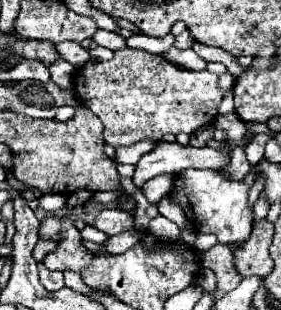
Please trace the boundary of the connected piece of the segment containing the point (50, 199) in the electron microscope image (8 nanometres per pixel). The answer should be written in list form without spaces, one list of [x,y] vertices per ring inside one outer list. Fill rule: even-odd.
[[[62,193],[45,194],[38,199],[40,206],[47,212],[55,212],[65,206],[67,195]]]

